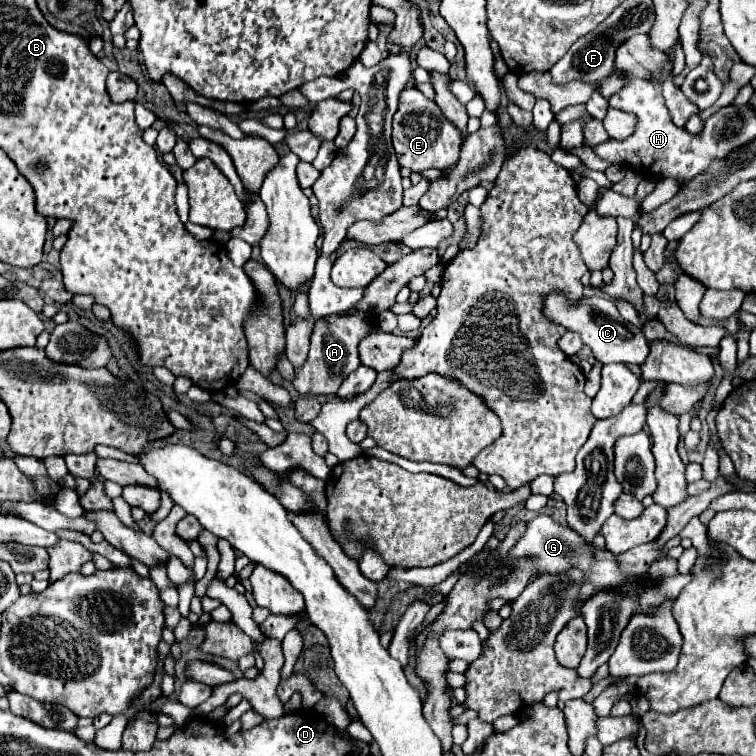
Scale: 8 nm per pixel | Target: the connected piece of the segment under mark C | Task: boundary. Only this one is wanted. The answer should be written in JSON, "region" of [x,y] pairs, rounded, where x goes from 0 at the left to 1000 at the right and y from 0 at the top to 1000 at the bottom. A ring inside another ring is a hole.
{"region":[[[728,386],[717,394],[717,413],[720,418],[754,437],[767,442],[770,452],[775,458],[780,458],[780,463],[786,466],[788,476],[794,476],[796,481],[807,481],[807,479],[833,479],[833,481],[849,481],[860,466],[857,460],[857,450],[852,447],[849,437],[841,434],[839,429],[831,429],[817,407],[812,405],[812,399],[807,394],[794,394],[794,392],[780,392],[780,394],[770,394],[765,399],[757,399],[746,386]]]}

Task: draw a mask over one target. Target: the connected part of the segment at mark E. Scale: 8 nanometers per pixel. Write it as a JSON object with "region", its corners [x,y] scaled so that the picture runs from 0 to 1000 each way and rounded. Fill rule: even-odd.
{"region":[[[548,114],[534,116],[529,124],[529,140],[521,151],[519,188],[529,220],[545,228],[561,228],[566,222],[595,225],[608,212],[608,175],[585,153],[577,138]]]}

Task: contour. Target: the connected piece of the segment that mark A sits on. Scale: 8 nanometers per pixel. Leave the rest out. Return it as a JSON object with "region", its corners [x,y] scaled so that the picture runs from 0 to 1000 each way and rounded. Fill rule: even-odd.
{"region":[[[468,413],[468,415],[437,415],[415,423],[415,439],[410,452],[410,468],[399,487],[392,489],[389,513],[402,524],[423,524],[423,521],[444,521],[455,500],[476,484],[474,474],[474,452],[481,444],[500,439],[489,415]]]}

